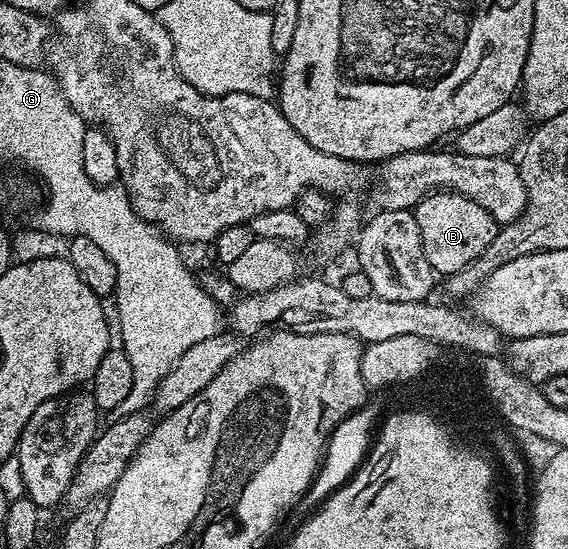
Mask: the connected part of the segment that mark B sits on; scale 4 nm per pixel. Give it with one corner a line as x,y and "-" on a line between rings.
432,192
413,207
417,228
421,228
421,248
425,248
425,260
435,269
436,275
446,276
461,272
465,264
477,260
489,244
493,244
497,224
481,204
473,204
460,194

